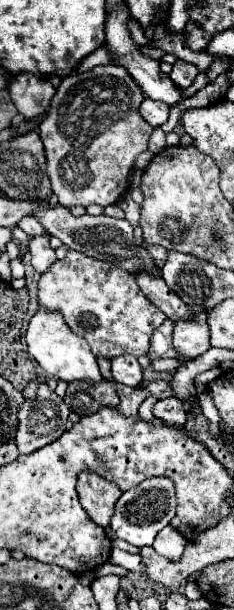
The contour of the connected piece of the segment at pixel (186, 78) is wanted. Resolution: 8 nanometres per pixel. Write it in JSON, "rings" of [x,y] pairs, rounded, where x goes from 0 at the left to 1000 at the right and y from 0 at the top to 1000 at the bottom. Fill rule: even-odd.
{"rings":[[[761,98],[744,105],[735,118],[726,118],[726,128],[735,128],[735,134],[752,134],[752,141],[769,141],[786,148],[786,144],[803,144],[829,134],[829,128],[846,121],[855,121],[855,115],[829,105],[786,102],[786,98]]]}

